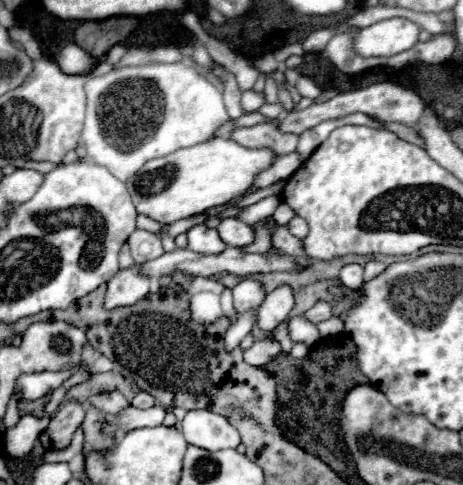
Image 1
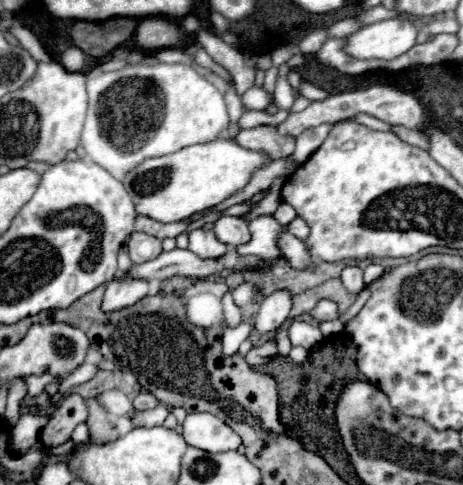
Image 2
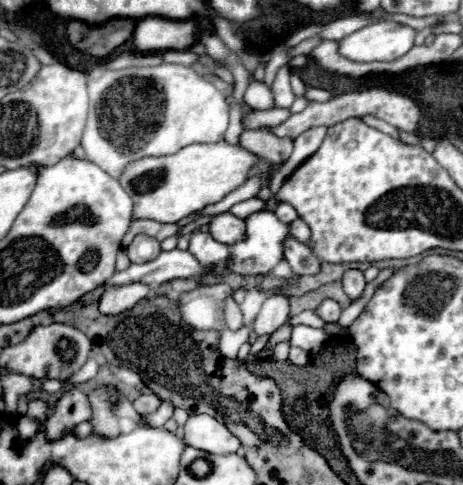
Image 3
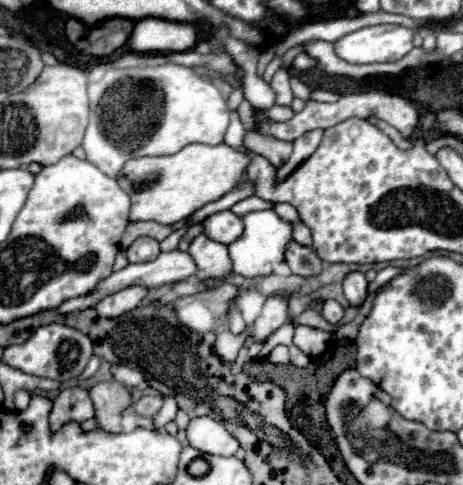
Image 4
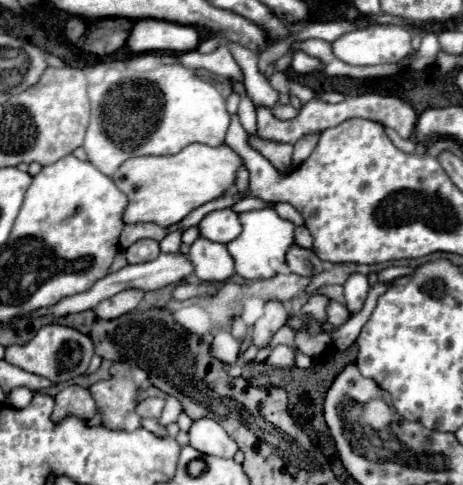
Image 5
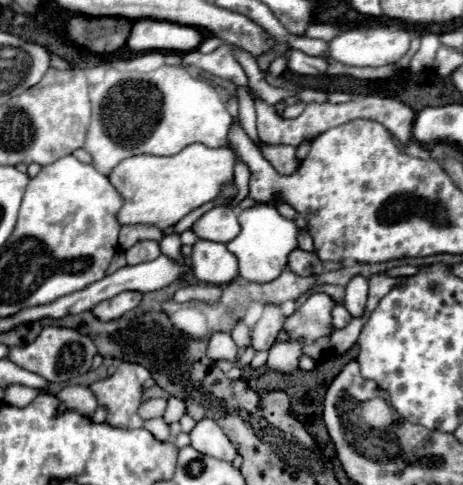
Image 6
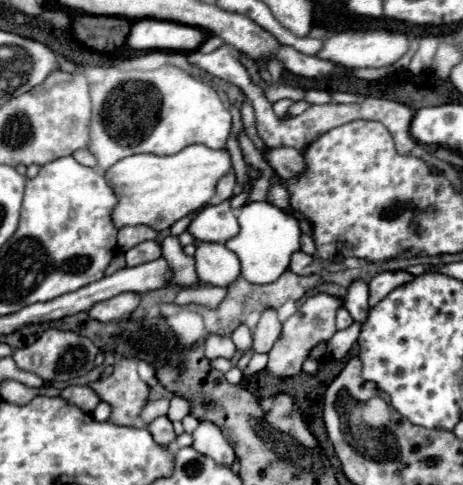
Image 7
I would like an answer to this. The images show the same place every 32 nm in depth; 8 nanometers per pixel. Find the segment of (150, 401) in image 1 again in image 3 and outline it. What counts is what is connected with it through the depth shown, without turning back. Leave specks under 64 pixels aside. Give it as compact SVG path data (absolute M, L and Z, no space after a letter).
M142 394L140 398L134 400L134 408L138 414L146 416L146 414L152 414L154 410L158 410L158 406L162 404L162 400L156 396L156 394Z

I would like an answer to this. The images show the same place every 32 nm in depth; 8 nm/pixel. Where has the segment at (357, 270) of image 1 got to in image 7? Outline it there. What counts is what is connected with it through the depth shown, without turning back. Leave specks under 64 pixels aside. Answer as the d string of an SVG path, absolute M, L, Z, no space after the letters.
M358 280L354 284L350 284L348 294L344 298L344 308L350 312L350 316L354 318L354 322L364 324L368 318L368 284Z

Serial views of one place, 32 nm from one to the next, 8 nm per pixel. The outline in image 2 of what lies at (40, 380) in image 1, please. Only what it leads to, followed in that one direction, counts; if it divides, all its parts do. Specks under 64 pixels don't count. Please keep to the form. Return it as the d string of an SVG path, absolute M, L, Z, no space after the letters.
M28 376L28 378L24 378L24 380L26 380L26 384L28 384L28 394L30 394L30 396L38 396L38 394L44 392L44 386L46 386L48 382L54 382L56 378L54 378L54 376Z

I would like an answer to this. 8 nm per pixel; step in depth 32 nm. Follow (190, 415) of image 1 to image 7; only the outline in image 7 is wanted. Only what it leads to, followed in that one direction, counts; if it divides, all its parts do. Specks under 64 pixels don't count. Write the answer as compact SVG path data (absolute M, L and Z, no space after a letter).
M200 422L200 426L194 430L192 434L194 438L194 444L192 448L196 448L196 452L212 458L214 462L218 464L224 464L224 466L232 466L236 456L234 456L234 450L232 446L224 440L220 428L212 422Z

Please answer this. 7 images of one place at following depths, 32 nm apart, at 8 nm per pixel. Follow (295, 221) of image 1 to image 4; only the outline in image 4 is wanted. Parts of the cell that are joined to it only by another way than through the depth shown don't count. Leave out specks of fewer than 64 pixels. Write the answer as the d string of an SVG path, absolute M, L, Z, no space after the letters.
M302 222L294 224L294 240L302 246L312 246L312 236L310 236L306 224L302 224Z

